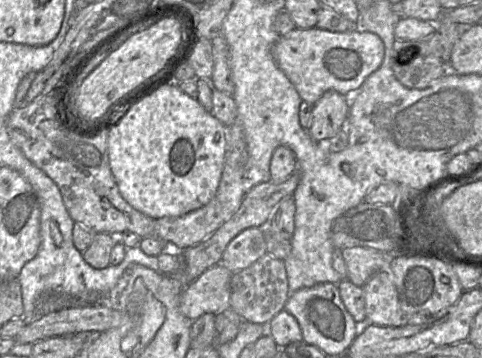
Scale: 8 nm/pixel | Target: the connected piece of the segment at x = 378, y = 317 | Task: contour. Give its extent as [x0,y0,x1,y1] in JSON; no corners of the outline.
[363,269,406,327]

